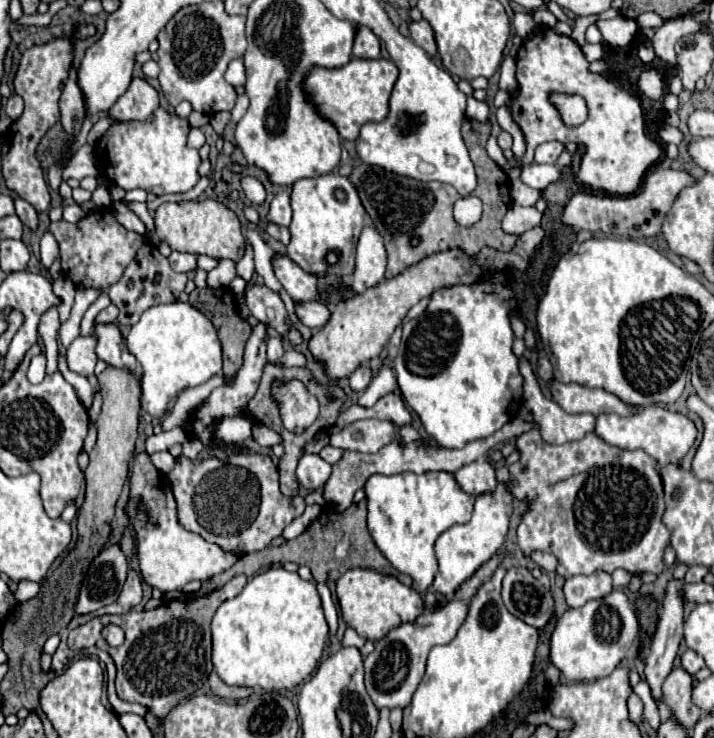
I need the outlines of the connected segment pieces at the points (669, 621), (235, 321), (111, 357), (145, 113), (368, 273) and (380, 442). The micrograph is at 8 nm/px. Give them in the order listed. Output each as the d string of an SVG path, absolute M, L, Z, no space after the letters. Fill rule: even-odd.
M672 578L668 582L668 588L666 588L666 594L664 594L664 600L662 600L660 622L658 622L658 628L656 628L656 634L654 634L650 652L648 652L646 660L644 660L646 662L646 668L644 668L646 682L650 684L652 696L658 698L658 700L662 700L662 682L670 674L670 670L674 666L674 660L676 660L676 654L678 654L680 640L684 638L684 634L682 634L682 628L684 628L684 600L682 600L682 594L680 594L682 588L684 588L684 580Z
M196 288L190 294L190 304L200 308L216 326L220 342L222 342L222 356L224 356L224 376L232 380L236 368L240 368L244 344L250 336L250 324L242 320L236 298L230 288Z
M114 322L94 324L94 336L98 340L96 344L98 358L106 360L110 366L116 366L116 368L126 368L130 372L138 370L138 360L126 348L126 342L118 324Z
M134 78L126 94L112 106L110 116L120 120L146 120L158 108L158 92L144 80Z
M374 224L364 226L356 248L356 270L352 276L352 292L364 292L384 280L386 246Z
M366 418L348 424L340 432L330 432L330 446L358 452L378 452L396 438L396 428L388 420Z

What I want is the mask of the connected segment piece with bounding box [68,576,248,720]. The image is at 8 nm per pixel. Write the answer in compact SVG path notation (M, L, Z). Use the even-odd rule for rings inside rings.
M236 576L222 588L194 600L170 600L154 610L130 610L126 614L96 616L70 632L68 646L72 650L84 646L98 646L106 650L118 668L118 696L126 702L138 702L146 706L152 714L156 714L162 720L166 718L170 708L178 706L180 700L192 696L198 688L202 688L208 682L208 676L212 672L210 620L224 600L234 598L242 592L246 582L246 576ZM110 622L122 626L122 630L126 632L126 640L118 648L108 646L100 636L102 626Z

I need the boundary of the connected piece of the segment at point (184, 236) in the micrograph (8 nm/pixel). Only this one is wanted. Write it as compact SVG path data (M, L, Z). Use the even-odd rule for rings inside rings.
M206 198L190 202L166 202L158 206L154 222L156 222L156 236L168 242L172 250L206 254L212 258L230 258L234 262L238 262L244 254L246 238L242 234L240 220L230 208L226 208L218 200Z

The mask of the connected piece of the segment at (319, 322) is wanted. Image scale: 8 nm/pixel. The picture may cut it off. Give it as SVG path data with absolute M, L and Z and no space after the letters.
M308 302L308 304L296 304L296 314L300 318L302 324L310 326L310 328L322 328L332 312L324 302Z

